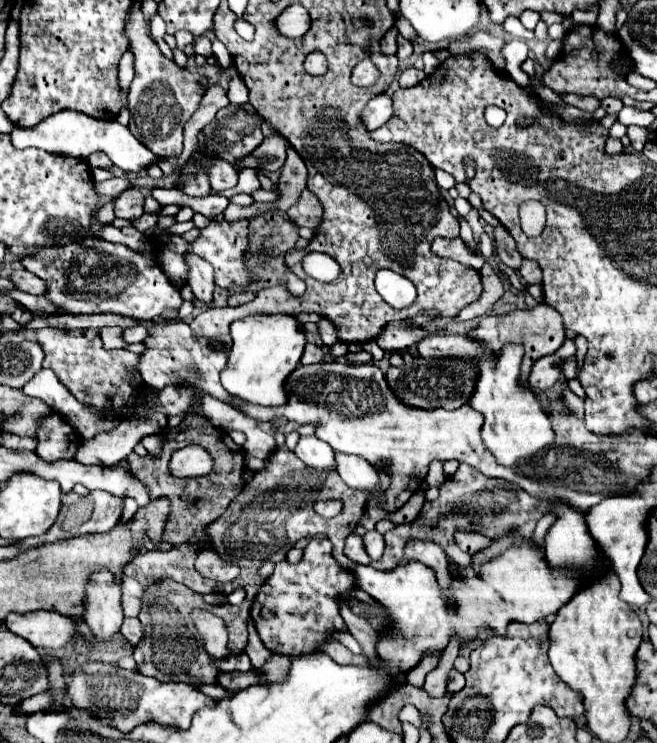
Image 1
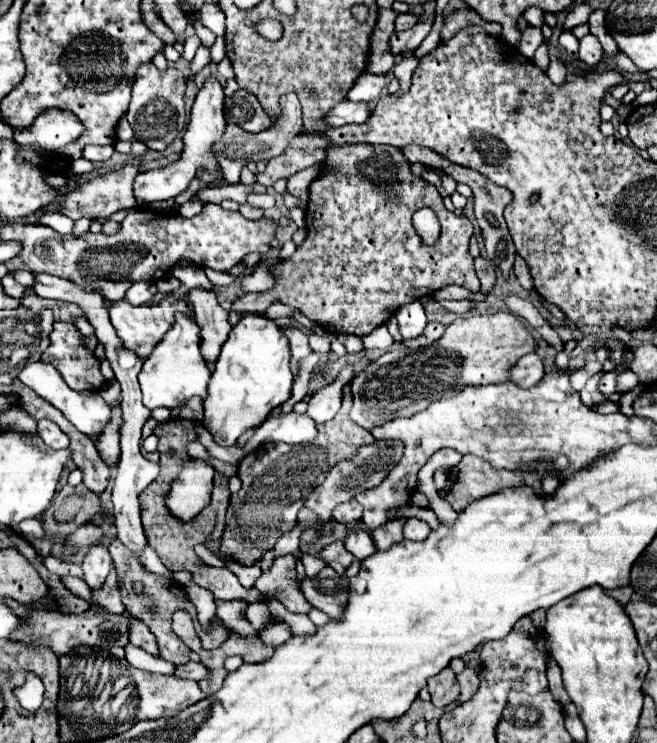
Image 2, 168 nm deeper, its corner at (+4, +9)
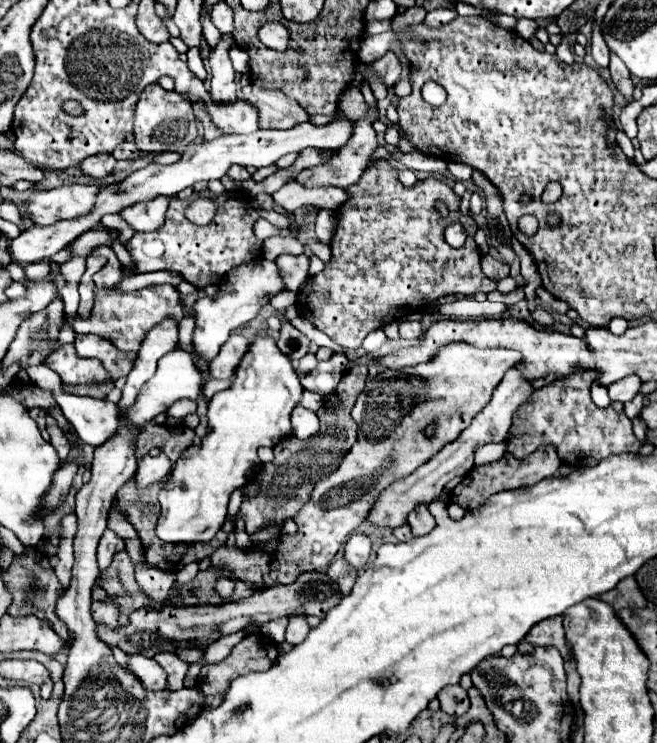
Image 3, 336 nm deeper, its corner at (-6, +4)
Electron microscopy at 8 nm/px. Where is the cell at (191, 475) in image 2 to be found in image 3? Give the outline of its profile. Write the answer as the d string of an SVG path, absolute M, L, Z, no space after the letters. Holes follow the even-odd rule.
M268 334L256 336L256 340L250 344L248 352L240 360L232 386L224 392L216 392L208 404L208 434L202 438L200 446L188 448L180 460L174 464L174 470L170 472L170 478L166 480L164 488L158 494L160 500L160 518L156 534L158 538L166 542L210 542L214 534L220 530L228 498L234 488L242 488L254 474L258 472L260 460L256 456L256 450L260 446L274 446L278 440L286 438L286 434L292 432L290 428L290 414L302 400L302 384L300 374L294 370L290 358L276 346L276 340Z

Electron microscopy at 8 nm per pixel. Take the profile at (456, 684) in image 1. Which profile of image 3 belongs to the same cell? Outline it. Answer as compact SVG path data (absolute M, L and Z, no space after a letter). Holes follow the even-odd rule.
M460 684L442 688L438 692L438 700L440 700L440 710L446 712L446 714L450 714L450 716L462 716L470 708L468 692Z

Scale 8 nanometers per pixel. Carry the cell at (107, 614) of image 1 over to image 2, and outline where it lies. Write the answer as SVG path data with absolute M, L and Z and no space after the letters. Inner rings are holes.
M92 545L88 547L86 555L84 555L84 561L82 561L82 569L84 569L84 581L96 589L104 583L106 575L110 573L112 569L112 559L110 559L110 553L104 545Z

